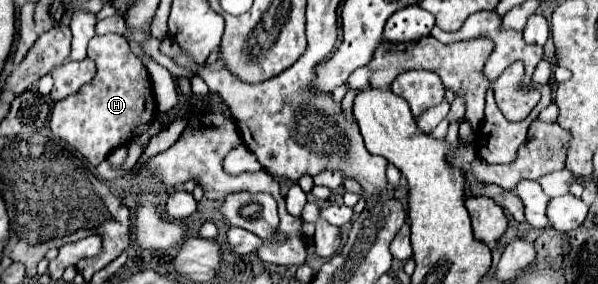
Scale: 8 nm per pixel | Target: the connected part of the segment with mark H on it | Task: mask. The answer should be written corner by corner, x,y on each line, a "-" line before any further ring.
94,36
88,44
88,58
96,64
96,76
76,94
54,104
50,130
74,146
92,166
98,166
112,150
130,140
130,132
136,124
150,122
156,116
156,102
150,76
124,36

